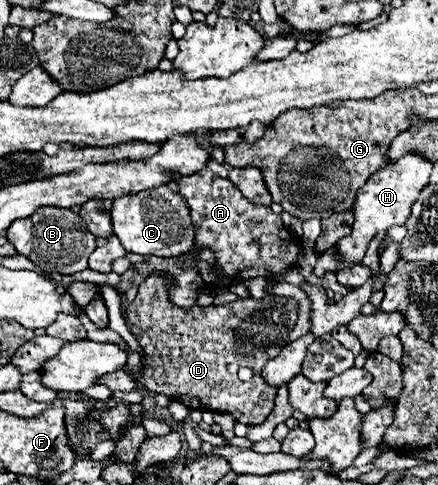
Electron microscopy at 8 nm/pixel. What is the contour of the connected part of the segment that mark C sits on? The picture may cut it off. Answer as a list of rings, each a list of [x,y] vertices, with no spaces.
[[[168,186],[152,188],[148,192],[138,192],[136,196],[120,196],[112,202],[112,224],[114,224],[114,234],[120,238],[122,246],[126,252],[134,254],[144,254],[144,256],[180,256],[188,252],[194,244],[194,226],[188,214],[188,204],[182,200],[180,194],[170,192]]]

